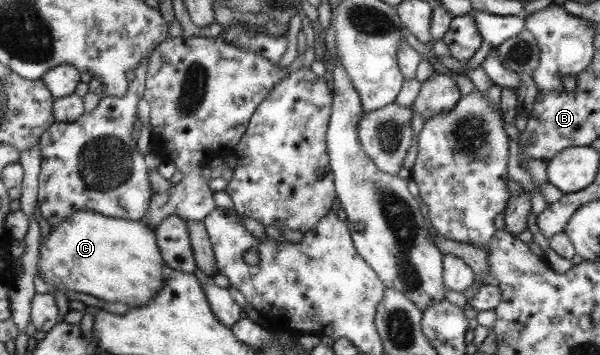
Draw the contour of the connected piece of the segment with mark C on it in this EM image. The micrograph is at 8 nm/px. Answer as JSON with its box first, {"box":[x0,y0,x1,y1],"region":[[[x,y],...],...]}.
{"box":[37,211,164,309],"region":[[[77,211],[51,228],[44,241],[39,242],[37,268],[43,281],[71,292],[83,292],[103,302],[119,302],[129,309],[143,307],[164,285],[163,266],[156,246],[154,232],[143,222],[105,217],[93,211]]]}

